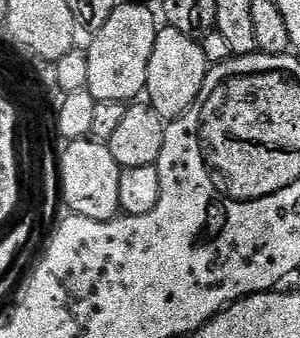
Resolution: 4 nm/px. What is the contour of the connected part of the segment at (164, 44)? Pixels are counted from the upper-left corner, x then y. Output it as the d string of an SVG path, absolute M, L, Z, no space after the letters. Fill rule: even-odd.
M162 27L155 38L155 50L151 50L151 62L147 66L145 92L148 103L159 110L167 122L176 120L197 102L197 95L210 67L198 41L179 33L177 29Z

